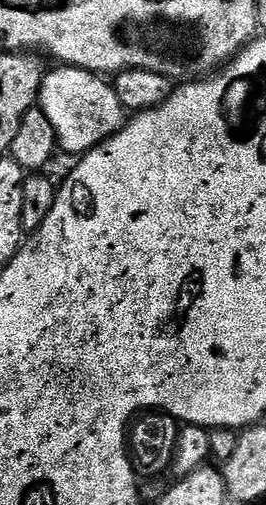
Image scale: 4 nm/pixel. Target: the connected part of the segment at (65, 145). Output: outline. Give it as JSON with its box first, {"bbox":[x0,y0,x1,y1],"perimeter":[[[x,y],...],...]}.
{"bbox":[38,64,128,156],"perimeter":[[[65,64],[57,68],[59,70],[51,69],[43,78],[38,101],[58,138],[57,149],[61,153],[63,150],[66,154],[81,156],[111,138],[121,126],[125,126],[128,111],[120,104],[120,96],[116,96],[113,85],[103,75]]]}

